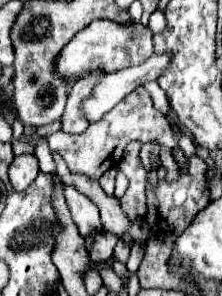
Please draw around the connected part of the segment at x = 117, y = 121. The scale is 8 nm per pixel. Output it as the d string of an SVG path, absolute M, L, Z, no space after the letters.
M136 88L134 92L130 92L122 102L118 102L108 116L104 116L102 120L94 122L88 126L86 132L82 134L66 134L66 132L56 132L48 138L48 146L50 150L58 150L60 156L68 164L68 168L72 174L86 174L90 180L98 180L108 168L118 166L120 158L122 158L122 150L130 140L140 140L140 142L152 142L158 140L160 144L174 148L176 144L182 146L186 158L196 154L196 146L194 140L188 134L174 134L168 118L158 112L152 104L150 94L144 88Z

